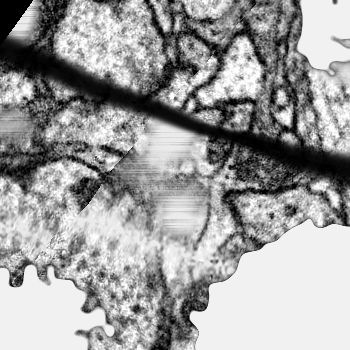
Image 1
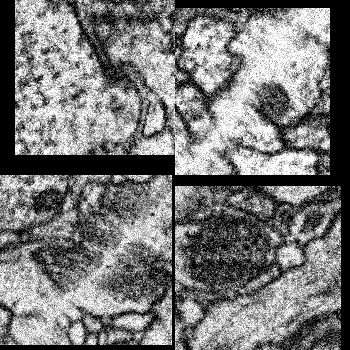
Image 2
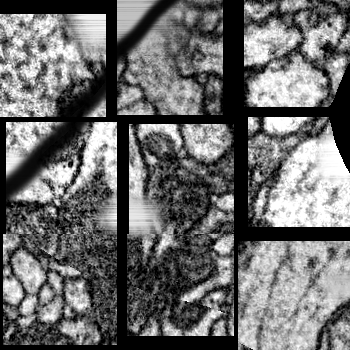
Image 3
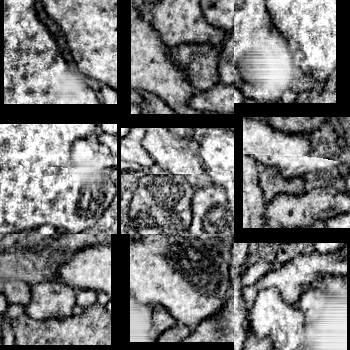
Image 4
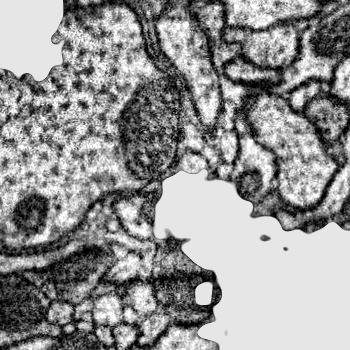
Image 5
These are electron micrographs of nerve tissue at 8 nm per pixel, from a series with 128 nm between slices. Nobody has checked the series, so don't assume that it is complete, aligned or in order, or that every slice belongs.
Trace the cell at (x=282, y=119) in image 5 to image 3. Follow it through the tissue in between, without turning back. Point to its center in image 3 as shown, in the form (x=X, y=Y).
(x=179, y=100)

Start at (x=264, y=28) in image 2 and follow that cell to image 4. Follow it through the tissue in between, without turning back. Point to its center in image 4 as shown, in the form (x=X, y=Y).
(x=242, y=43)

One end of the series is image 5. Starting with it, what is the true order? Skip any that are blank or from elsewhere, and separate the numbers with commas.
5, 3, 1, 2, 4

